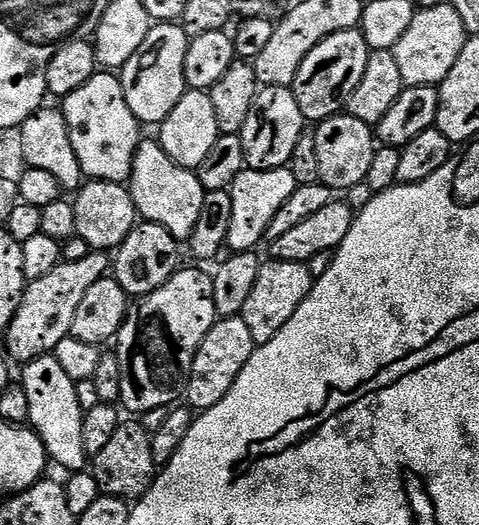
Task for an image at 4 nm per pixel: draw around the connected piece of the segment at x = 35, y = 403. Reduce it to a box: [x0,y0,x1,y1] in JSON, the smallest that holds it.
[22,354,90,474]

